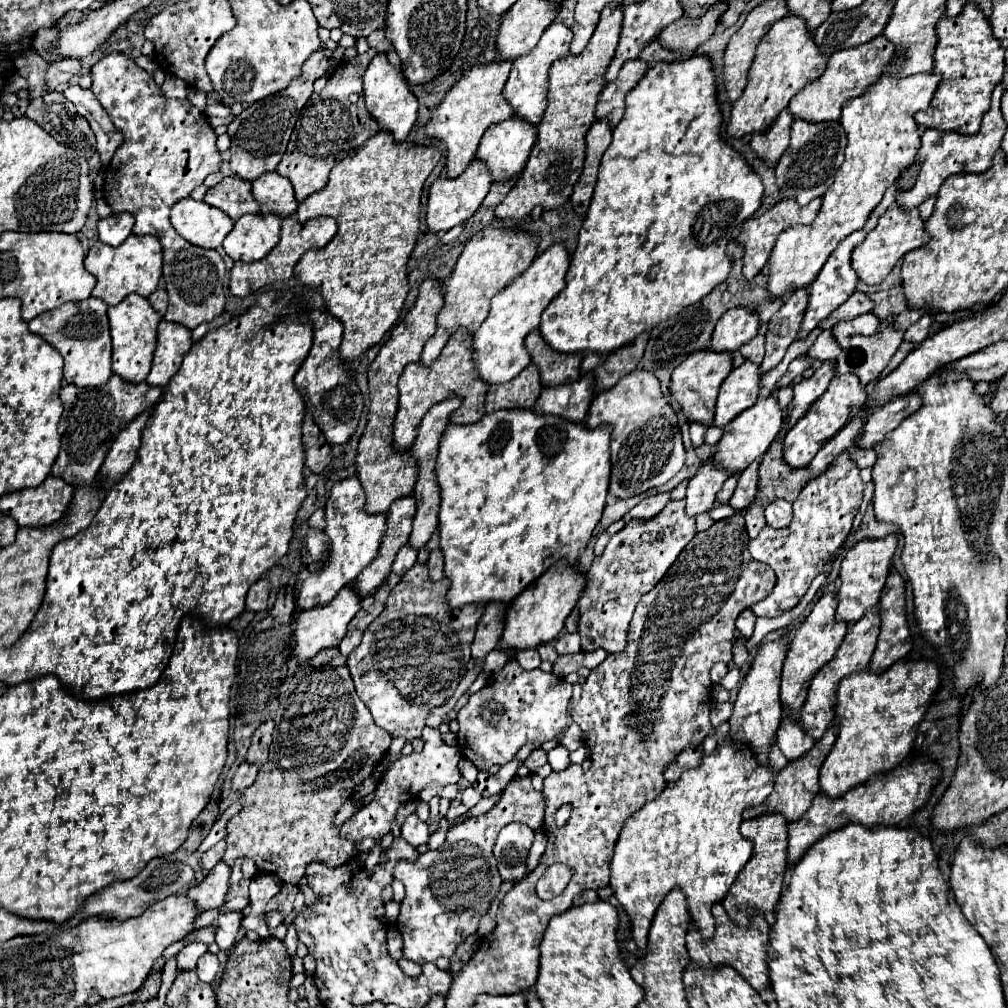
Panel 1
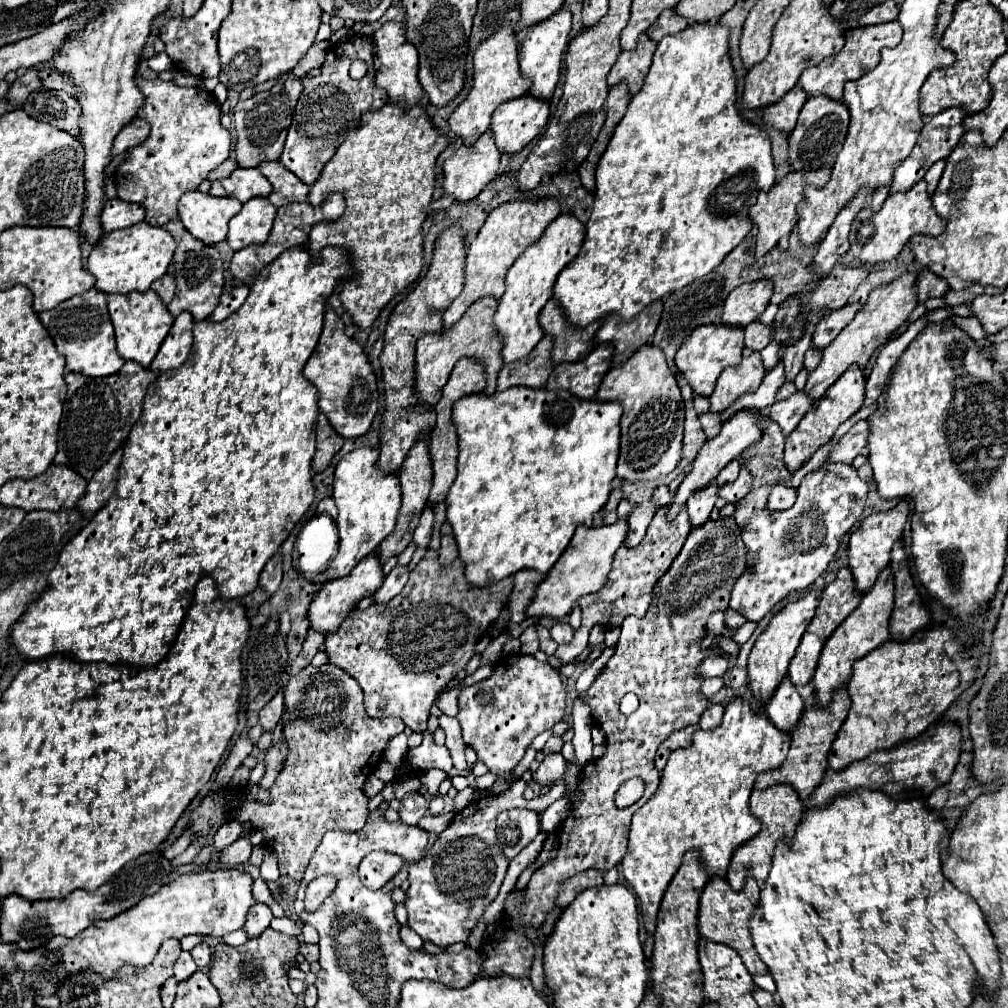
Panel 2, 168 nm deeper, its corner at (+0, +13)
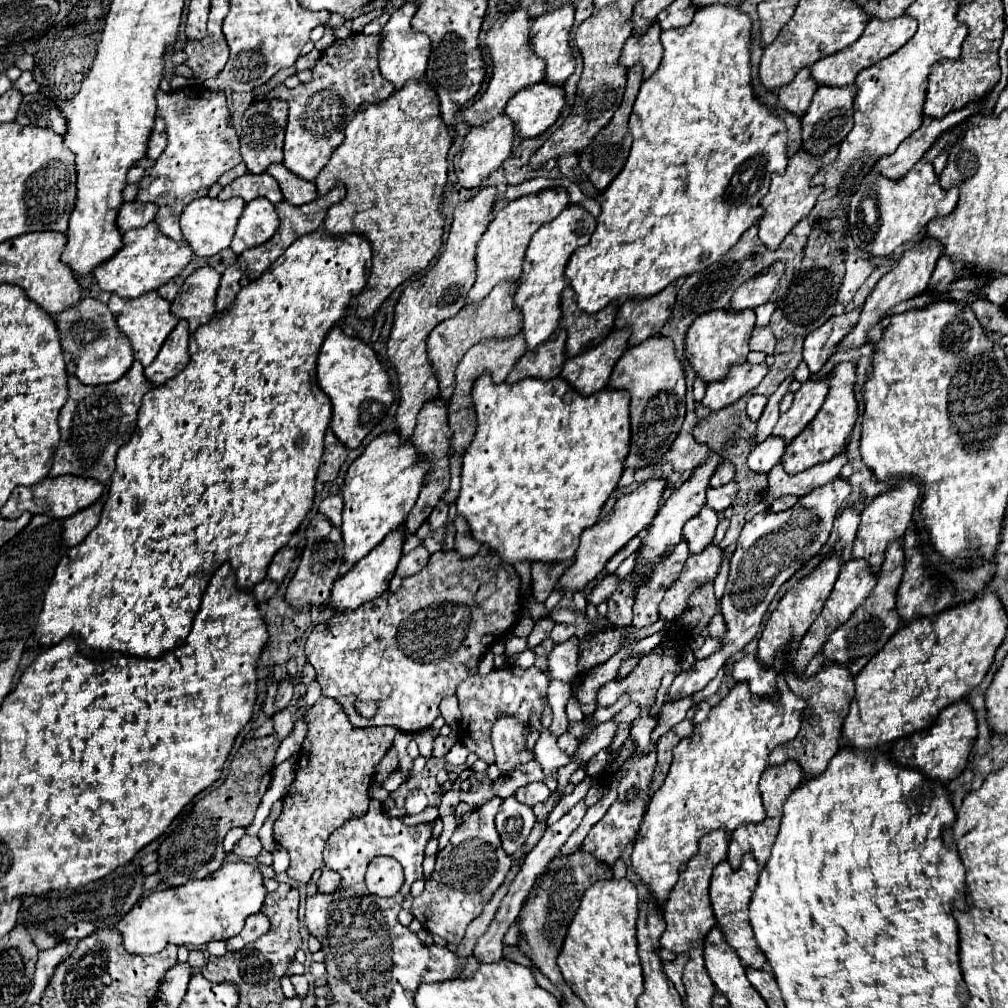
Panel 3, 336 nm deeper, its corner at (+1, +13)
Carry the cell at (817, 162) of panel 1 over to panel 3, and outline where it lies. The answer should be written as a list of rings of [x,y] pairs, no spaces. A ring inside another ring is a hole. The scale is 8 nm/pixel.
[[[854,84],[846,86],[846,90],[818,86],[810,108],[802,116],[802,150],[810,156],[822,156],[832,146],[840,144],[852,126],[852,112],[854,112],[852,104],[854,104]]]

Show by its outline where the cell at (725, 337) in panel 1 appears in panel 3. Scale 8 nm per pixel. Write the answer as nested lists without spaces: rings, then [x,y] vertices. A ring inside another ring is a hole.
[[[776,262],[774,266],[770,266],[768,270],[764,270],[762,274],[750,278],[750,282],[744,282],[732,298],[732,310],[734,312],[742,312],[742,310],[754,310],[760,304],[766,304],[772,296],[772,292],[778,286],[778,280],[784,274],[784,264]]]

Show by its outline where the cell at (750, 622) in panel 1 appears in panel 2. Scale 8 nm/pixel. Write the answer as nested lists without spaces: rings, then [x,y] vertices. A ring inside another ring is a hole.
[[[727,608],[725,610],[725,628],[739,628],[739,626],[743,626],[745,624],[745,618],[743,616],[739,616],[735,610],[731,610],[731,608]]]

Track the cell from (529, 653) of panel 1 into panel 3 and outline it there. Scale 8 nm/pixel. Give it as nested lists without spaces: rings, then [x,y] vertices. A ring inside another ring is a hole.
[[[542,618],[542,620],[538,620],[536,626],[534,626],[534,630],[532,630],[530,636],[528,636],[528,648],[536,648],[542,640],[546,640],[546,638],[550,636],[552,628],[554,628],[554,620],[552,620],[552,618]]]

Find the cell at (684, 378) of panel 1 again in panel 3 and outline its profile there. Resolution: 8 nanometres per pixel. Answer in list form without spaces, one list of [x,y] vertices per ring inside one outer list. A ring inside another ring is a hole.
[[[714,310],[714,314],[704,314],[702,318],[698,318],[698,322],[694,322],[694,326],[690,326],[686,340],[684,340],[686,358],[688,358],[690,366],[694,368],[696,376],[702,378],[706,384],[718,382],[718,380],[726,378],[728,370],[734,364],[746,362],[746,356],[750,352],[748,340],[754,330],[754,322],[756,322],[756,316],[752,310],[750,312],[748,310],[744,310],[744,312]]]

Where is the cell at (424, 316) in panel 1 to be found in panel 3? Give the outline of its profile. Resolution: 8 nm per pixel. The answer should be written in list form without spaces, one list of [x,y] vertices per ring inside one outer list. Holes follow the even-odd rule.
[[[482,188],[474,198],[464,204],[458,204],[454,210],[452,226],[448,238],[444,242],[444,250],[438,262],[430,268],[430,272],[418,280],[414,280],[400,296],[394,312],[394,326],[388,340],[388,360],[396,368],[398,386],[400,386],[400,404],[396,410],[396,424],[402,442],[408,442],[414,428],[416,416],[422,406],[438,396],[436,374],[426,356],[426,336],[430,330],[446,318],[458,314],[464,308],[464,298],[474,284],[474,250],[482,232],[486,232],[492,220],[494,206],[494,188]]]

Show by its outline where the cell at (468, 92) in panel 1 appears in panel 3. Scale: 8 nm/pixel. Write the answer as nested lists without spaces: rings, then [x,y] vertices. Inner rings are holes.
[[[526,10],[512,12],[500,26],[492,26],[488,30],[486,48],[492,60],[492,76],[480,100],[476,100],[468,110],[462,112],[462,120],[468,126],[484,126],[486,122],[490,122],[492,118],[504,112],[504,106],[512,98],[512,94],[544,80],[544,62],[538,56],[534,56],[534,52],[530,50],[528,32],[530,32],[530,16],[526,14]]]

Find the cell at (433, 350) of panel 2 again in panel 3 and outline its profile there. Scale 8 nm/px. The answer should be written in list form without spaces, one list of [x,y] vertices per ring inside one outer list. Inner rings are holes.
[[[516,282],[498,284],[482,302],[478,302],[474,306],[464,306],[454,318],[440,322],[426,338],[428,360],[434,368],[434,374],[438,376],[440,398],[444,402],[450,400],[450,380],[454,378],[456,364],[462,360],[462,356],[466,354],[468,348],[472,348],[478,342],[490,340],[490,338],[502,340],[502,338],[514,338],[520,334],[520,328],[522,328],[520,314],[518,314],[518,310],[514,310],[514,304],[512,304],[514,286],[516,286]]]

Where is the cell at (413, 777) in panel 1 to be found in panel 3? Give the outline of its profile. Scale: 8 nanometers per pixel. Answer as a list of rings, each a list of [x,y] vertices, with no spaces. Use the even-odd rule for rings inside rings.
[[[458,742],[458,744],[454,744],[454,746],[448,750],[448,754],[444,756],[444,762],[446,762],[448,766],[452,766],[452,768],[458,768],[458,766],[462,766],[462,764],[466,762],[466,756],[468,756],[466,746],[462,746],[462,744]]]

